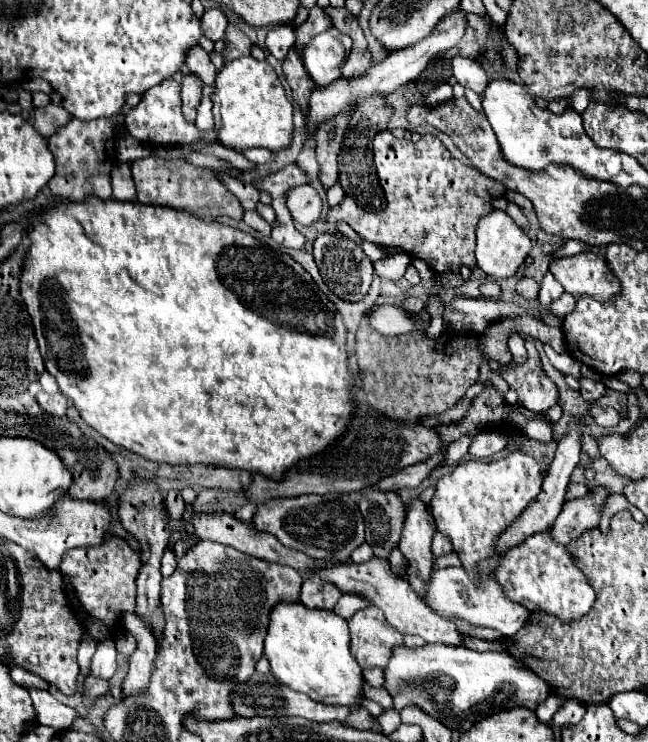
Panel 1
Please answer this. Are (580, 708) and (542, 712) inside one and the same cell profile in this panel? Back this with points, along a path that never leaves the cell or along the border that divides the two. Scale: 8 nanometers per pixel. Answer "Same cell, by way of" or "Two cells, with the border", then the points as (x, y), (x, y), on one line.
Two cells, with the border (551, 724), (554, 715), (560, 710), (560, 707), (562, 707), (562, 705), (565, 703), (565, 699)

